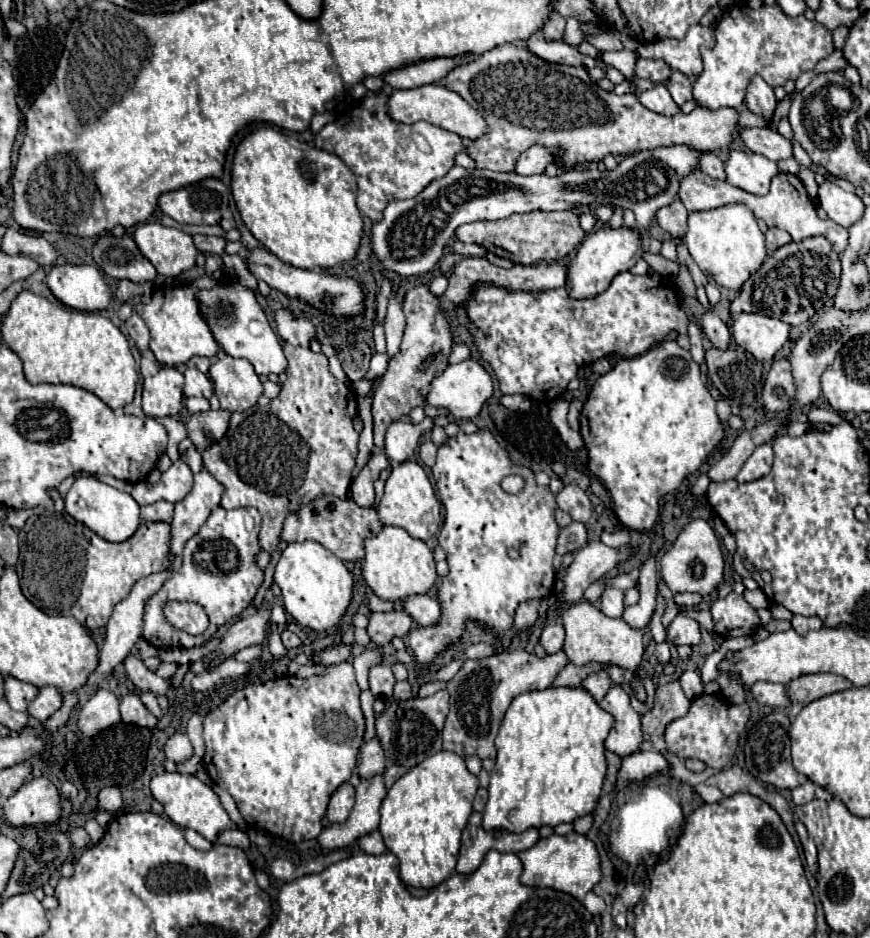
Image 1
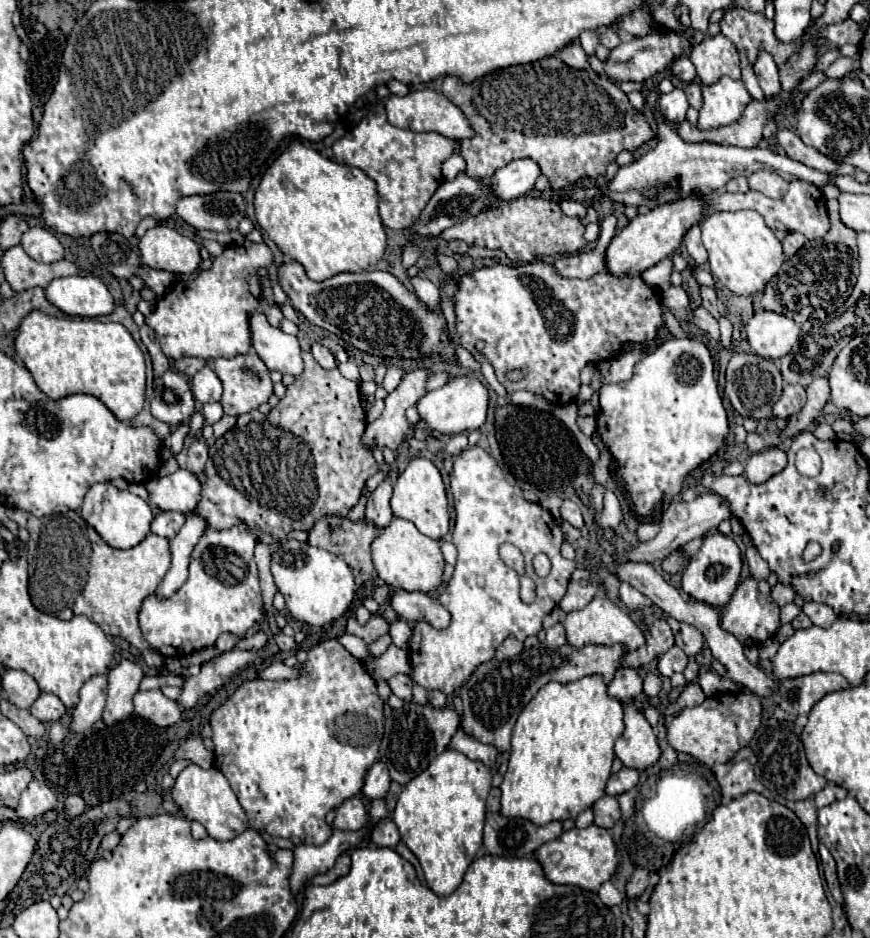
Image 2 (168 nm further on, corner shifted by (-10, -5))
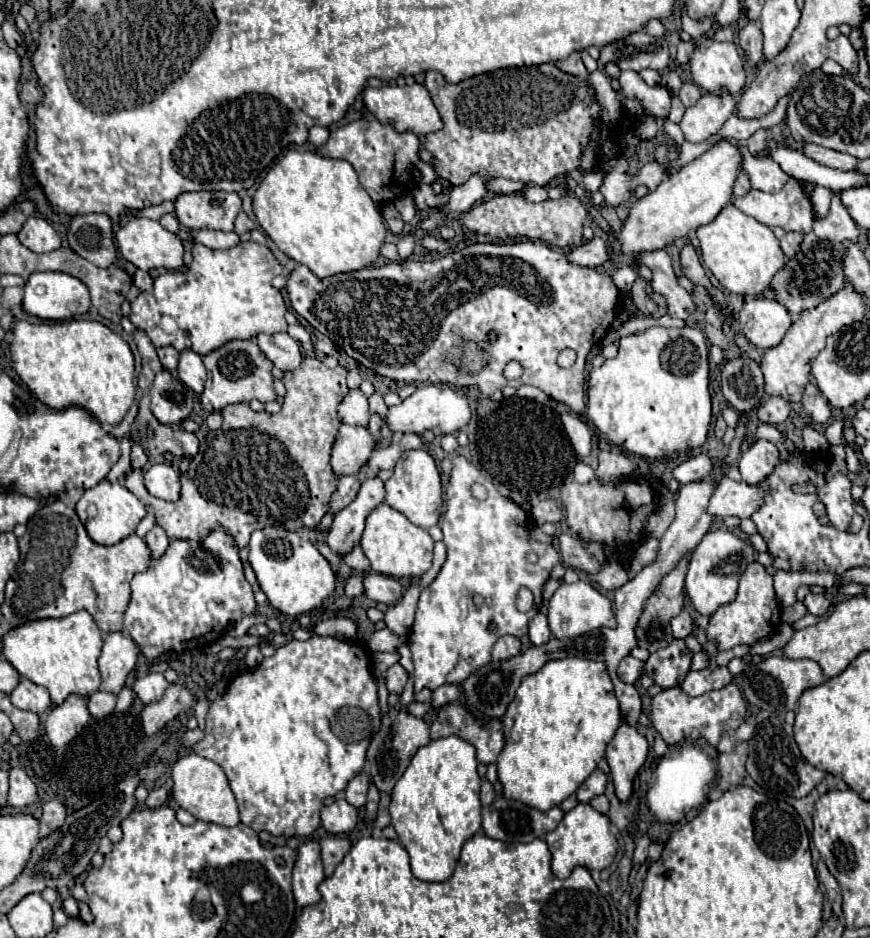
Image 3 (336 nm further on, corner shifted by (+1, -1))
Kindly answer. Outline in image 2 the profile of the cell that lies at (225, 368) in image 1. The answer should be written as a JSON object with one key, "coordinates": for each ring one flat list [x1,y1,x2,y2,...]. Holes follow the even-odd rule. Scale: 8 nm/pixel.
{"coordinates":[[246,352,246,354,234,356,234,358,216,358,212,362,212,366,224,384,224,394,220,398,224,414,230,414,230,416,246,414,250,410,258,408,262,402,266,402,272,396,270,370,264,366,262,358,256,352]]}

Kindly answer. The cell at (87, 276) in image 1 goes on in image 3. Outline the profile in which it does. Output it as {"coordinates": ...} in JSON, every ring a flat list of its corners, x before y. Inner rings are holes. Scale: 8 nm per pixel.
{"coordinates":[[35,272,25,282,23,308,27,314,39,316,43,320,69,320,85,314,91,308,89,288,75,276,63,272]]}

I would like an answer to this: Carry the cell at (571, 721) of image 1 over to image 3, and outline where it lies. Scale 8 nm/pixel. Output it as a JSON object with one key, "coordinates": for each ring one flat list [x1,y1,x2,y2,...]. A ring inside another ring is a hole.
{"coordinates":[[585,658,547,662,537,674,531,674,521,682,503,716,505,746,497,760,497,776,503,786,503,796,507,800,519,800,541,812,559,806,565,798,573,796,585,778,589,778,589,774,597,768,597,762,605,756,605,746,613,738,619,724,619,702,603,662]]}

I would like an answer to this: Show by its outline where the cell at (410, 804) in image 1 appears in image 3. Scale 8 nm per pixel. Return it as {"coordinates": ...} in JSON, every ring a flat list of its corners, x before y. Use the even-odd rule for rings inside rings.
{"coordinates":[[449,736,449,738,431,740,427,746,421,746,417,750,413,762,395,784,391,792,391,806,389,806,391,826,395,828,401,846,411,856,411,870,415,878,423,882,445,882,453,874,463,842,467,842,471,836,475,836,481,830,479,788,481,788,481,778,477,774,475,748,469,742,457,736]]}

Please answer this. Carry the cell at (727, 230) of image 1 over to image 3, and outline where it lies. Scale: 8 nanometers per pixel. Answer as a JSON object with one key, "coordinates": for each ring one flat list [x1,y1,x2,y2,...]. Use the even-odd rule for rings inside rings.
{"coordinates":[[731,202,717,214,717,218,705,226,697,228,697,238,701,242,701,260,711,270,711,274,735,294,761,294,769,288,773,274,785,264,785,256,779,248,779,240,773,230,753,216,743,214]]}

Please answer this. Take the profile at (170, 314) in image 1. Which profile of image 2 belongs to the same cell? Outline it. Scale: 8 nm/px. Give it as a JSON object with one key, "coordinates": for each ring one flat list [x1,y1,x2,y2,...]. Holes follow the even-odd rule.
{"coordinates":[[264,242,252,244,250,248,224,248,224,252,214,258,208,272,200,272,186,284,184,280,176,282,166,298,162,296,154,304,150,316,146,316,146,324,156,332,162,352,170,360,180,360,184,356,204,360,234,358,252,348,252,334,248,326,252,312,262,312,272,326,280,326,284,320,280,306,268,304,266,298,262,298,262,280,258,276,260,268,270,272,270,284,274,284,274,254]]}

